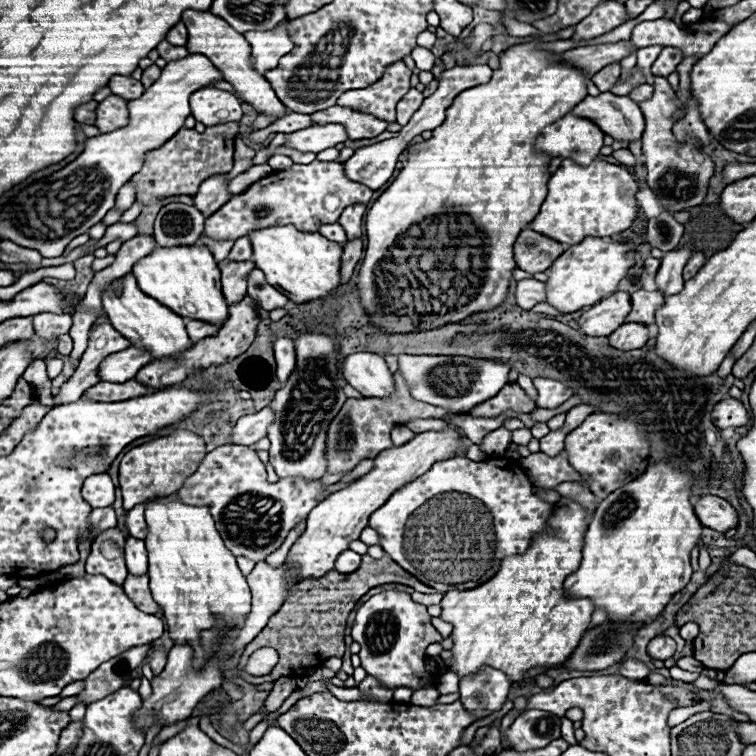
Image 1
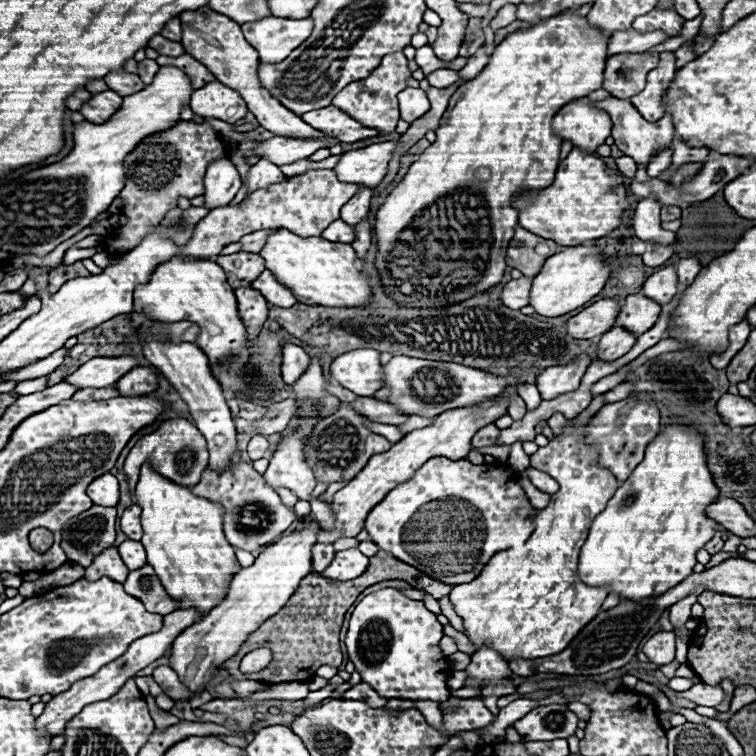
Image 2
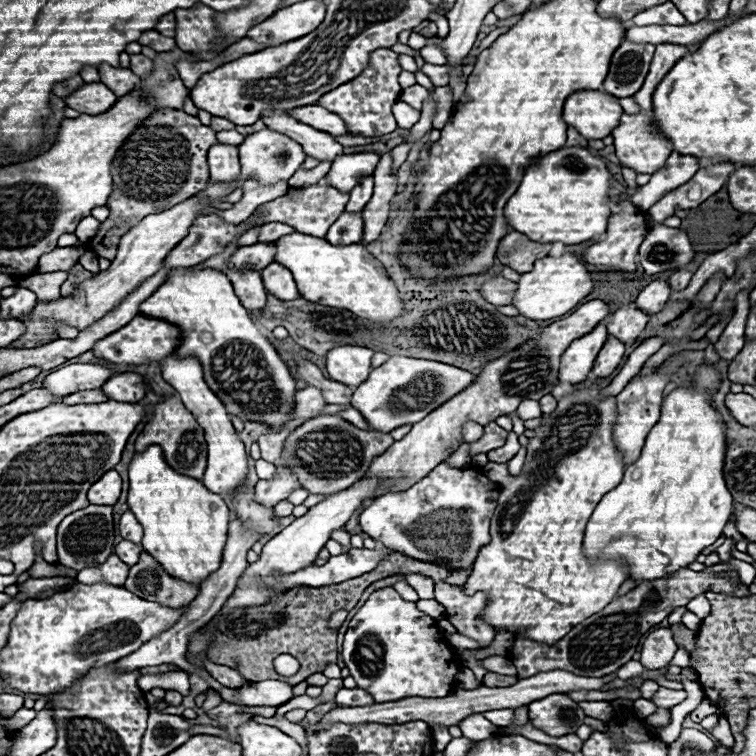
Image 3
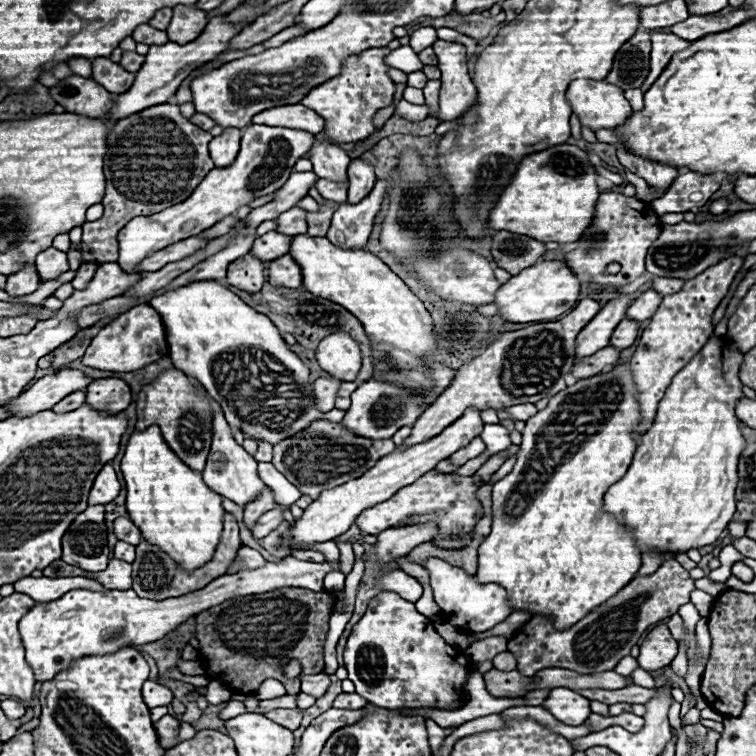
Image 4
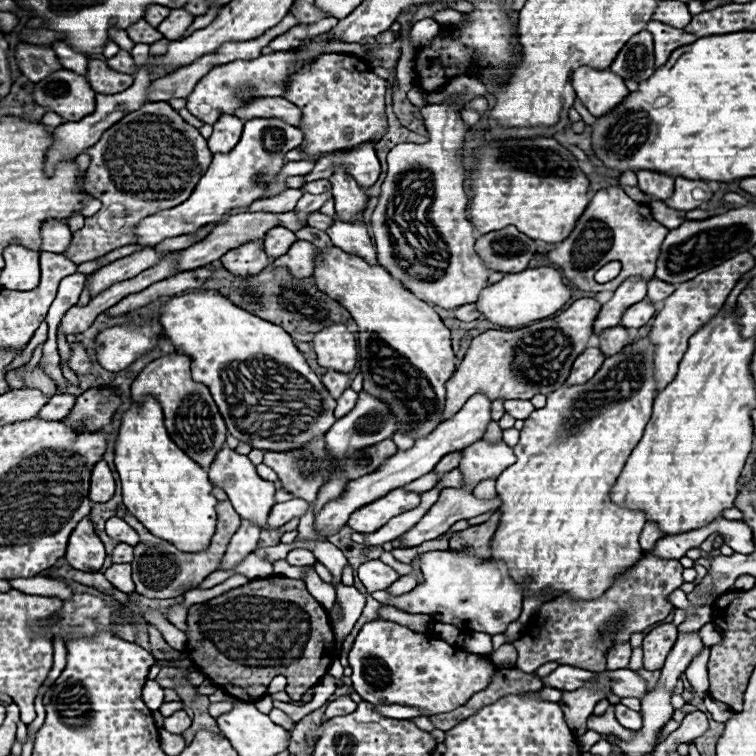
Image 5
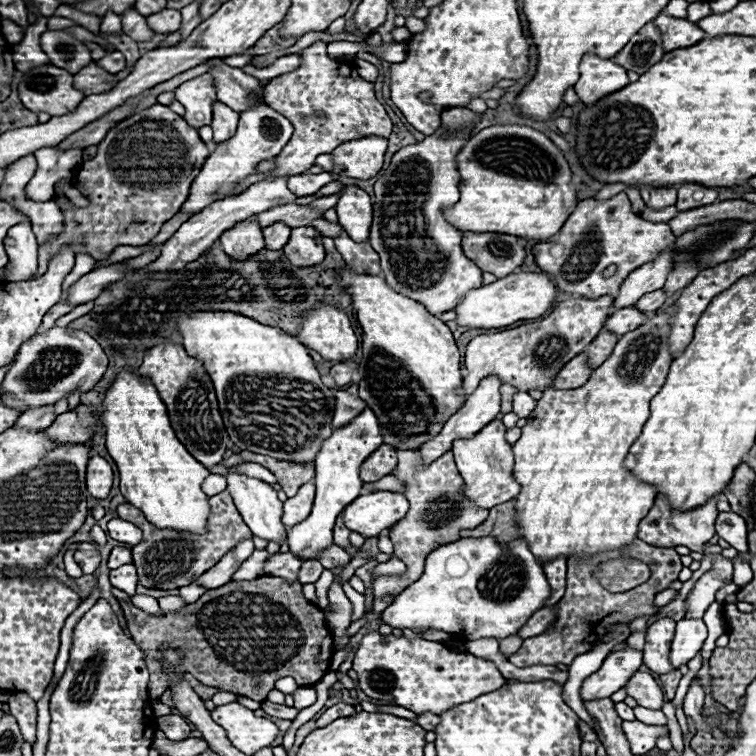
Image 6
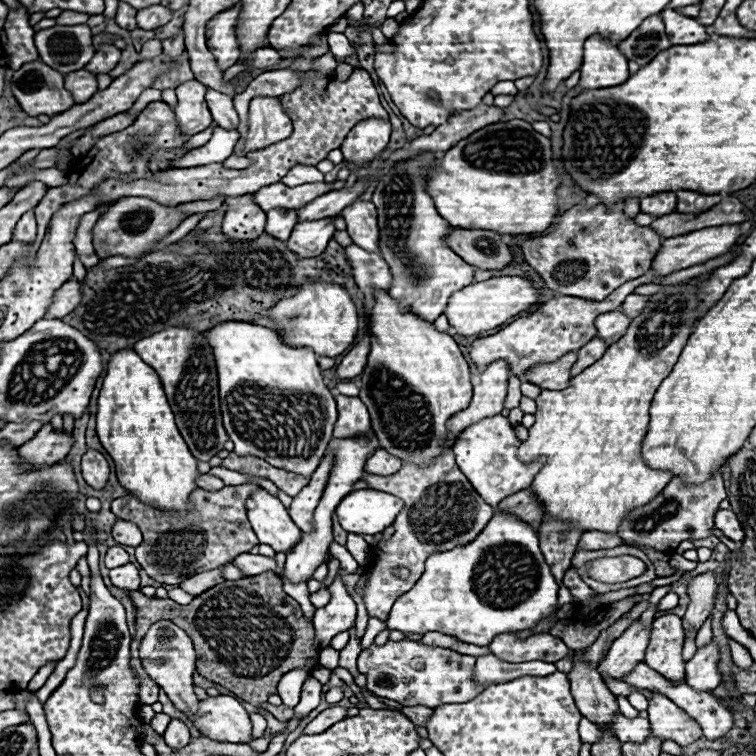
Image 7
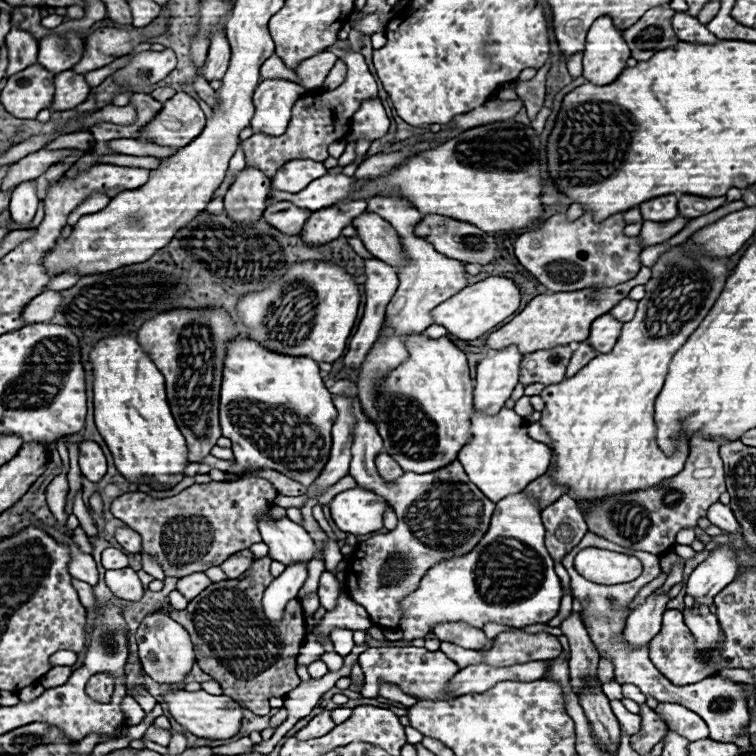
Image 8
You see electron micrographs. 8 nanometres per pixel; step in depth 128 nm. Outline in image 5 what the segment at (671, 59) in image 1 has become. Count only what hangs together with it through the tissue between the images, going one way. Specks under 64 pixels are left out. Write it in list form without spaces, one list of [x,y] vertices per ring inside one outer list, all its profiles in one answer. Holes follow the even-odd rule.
[[[648,30],[638,32],[626,42],[610,70],[624,80],[646,82],[654,74],[654,42]]]

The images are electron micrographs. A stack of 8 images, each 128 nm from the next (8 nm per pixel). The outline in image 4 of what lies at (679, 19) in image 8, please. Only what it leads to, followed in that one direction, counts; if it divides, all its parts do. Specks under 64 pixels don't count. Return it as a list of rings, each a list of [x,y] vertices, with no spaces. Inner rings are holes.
[[[652,32],[652,60],[650,60],[650,74],[646,82],[642,84],[642,92],[646,92],[662,74],[662,70],[668,66],[670,58],[676,54],[676,50],[682,50],[690,46],[686,40],[674,36],[674,34],[662,34],[662,32]]]

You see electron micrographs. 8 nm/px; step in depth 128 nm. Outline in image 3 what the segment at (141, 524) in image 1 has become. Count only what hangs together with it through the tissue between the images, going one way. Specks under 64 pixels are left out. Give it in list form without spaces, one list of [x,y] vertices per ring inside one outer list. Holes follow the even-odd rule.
[[[130,510],[124,512],[120,518],[120,534],[124,540],[130,540],[130,542],[142,540],[142,526],[138,524],[138,520],[134,518],[134,514]]]

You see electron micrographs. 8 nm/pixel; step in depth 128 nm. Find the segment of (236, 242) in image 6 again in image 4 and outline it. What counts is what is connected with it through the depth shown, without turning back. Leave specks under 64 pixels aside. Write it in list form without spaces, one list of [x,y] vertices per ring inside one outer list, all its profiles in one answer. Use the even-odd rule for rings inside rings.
[[[246,254],[228,266],[228,284],[248,294],[256,294],[264,284],[264,268],[266,264],[258,262],[252,254]],[[290,254],[276,258],[268,264],[268,282],[276,288],[300,288],[302,274]]]

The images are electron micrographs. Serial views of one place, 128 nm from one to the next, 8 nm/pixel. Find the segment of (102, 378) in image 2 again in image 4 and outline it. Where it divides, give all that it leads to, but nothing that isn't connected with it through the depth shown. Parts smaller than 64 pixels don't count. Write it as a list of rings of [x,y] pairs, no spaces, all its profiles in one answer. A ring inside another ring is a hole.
[[[62,368],[36,380],[28,390],[24,390],[18,398],[4,406],[10,410],[10,416],[30,416],[38,410],[50,410],[54,404],[58,404],[72,392],[86,390],[90,382],[92,378],[88,378],[82,370]]]

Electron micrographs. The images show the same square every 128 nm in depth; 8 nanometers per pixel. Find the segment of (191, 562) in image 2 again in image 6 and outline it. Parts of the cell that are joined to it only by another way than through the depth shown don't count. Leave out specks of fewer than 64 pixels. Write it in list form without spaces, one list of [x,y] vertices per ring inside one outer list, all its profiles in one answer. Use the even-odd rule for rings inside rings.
[[[120,372],[116,382],[106,392],[102,402],[102,424],[106,428],[106,448],[108,454],[114,458],[118,472],[120,472],[120,492],[132,506],[144,512],[146,520],[160,530],[178,530],[178,532],[192,532],[192,534],[206,534],[208,530],[208,496],[202,492],[202,482],[210,476],[208,468],[204,468],[190,452],[178,442],[166,406],[160,400],[156,388],[150,382],[144,382],[136,372]]]

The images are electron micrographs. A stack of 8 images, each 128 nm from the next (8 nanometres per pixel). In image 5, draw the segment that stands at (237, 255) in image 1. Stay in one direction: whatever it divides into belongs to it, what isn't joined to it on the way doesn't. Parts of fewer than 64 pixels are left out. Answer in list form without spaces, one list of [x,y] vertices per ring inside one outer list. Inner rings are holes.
[[[326,192],[326,194],[304,194],[300,200],[298,200],[298,204],[296,204],[296,214],[298,214],[298,218],[302,220],[302,224],[304,226],[308,226],[306,224],[306,220],[308,220],[308,214],[312,214],[312,212],[316,212],[316,210],[320,210],[322,208],[322,204],[328,200],[328,198],[332,198],[332,194],[330,192]]]

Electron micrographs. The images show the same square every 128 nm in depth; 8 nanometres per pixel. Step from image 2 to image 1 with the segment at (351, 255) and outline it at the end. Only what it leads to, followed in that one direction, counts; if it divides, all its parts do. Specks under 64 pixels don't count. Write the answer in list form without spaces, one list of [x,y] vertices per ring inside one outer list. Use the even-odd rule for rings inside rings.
[[[270,226],[252,230],[248,238],[252,242],[252,260],[256,268],[260,268],[266,274],[266,280],[280,288],[292,302],[302,304],[316,300],[340,286],[342,246],[326,240],[318,232],[302,232],[294,226]]]

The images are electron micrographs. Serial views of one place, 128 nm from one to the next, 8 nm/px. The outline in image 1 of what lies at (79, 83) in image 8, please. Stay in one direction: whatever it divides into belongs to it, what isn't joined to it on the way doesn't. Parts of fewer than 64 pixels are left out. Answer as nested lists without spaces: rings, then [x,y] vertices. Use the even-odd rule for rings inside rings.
[[[114,76],[108,82],[108,88],[112,90],[112,94],[118,94],[126,100],[136,100],[142,96],[144,86],[140,84],[140,80],[134,80],[130,76]]]

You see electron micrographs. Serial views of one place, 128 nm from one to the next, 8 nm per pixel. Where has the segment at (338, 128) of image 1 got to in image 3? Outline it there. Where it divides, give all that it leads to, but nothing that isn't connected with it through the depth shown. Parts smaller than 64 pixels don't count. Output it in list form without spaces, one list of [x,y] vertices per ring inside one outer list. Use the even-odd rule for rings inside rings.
[[[264,128],[260,132],[254,132],[254,134],[248,134],[238,148],[240,148],[240,166],[242,166],[238,188],[242,186],[242,182],[248,176],[252,176],[252,178],[256,178],[264,184],[274,184],[278,180],[288,180],[300,168],[300,164],[306,158],[306,154],[304,154],[304,150],[298,142],[286,138],[284,134],[268,130],[268,128]]]

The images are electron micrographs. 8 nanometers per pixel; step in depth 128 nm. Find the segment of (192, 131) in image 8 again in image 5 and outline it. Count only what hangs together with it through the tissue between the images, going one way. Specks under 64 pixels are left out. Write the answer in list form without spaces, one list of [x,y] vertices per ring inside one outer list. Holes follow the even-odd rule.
[[[292,48],[286,52],[262,54],[254,60],[234,60],[224,66],[216,66],[216,70],[210,70],[210,74],[198,80],[198,84],[186,98],[186,108],[204,124],[216,124],[222,114],[234,116],[234,112],[240,106],[246,106],[254,98],[260,98],[260,96],[282,98],[286,94],[286,84],[290,80],[290,74],[294,76],[296,72],[312,64],[312,60],[300,62],[298,54],[300,54],[300,48]]]

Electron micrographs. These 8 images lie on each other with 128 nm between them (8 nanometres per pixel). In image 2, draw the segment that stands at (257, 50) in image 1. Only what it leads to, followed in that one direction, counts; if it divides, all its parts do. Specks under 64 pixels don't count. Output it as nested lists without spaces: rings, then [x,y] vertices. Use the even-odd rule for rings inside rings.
[[[310,16],[302,20],[292,18],[264,18],[260,22],[250,22],[242,26],[246,40],[258,50],[260,62],[278,64],[294,48],[298,48],[312,30]]]

